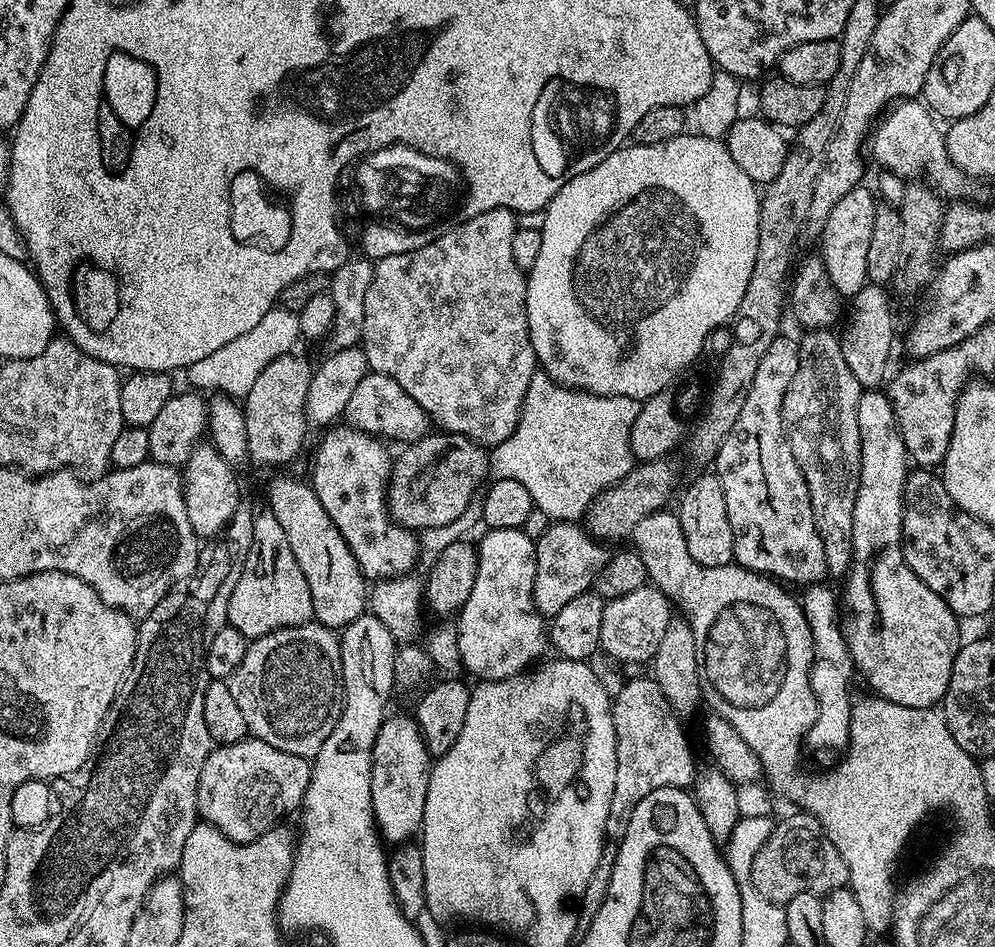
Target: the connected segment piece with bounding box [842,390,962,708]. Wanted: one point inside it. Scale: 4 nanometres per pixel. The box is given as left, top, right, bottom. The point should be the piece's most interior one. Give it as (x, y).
(902, 637)

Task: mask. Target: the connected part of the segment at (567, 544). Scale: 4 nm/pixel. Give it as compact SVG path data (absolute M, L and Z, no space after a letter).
M552 522L549 523L546 534L536 541L536 569L534 570L534 594L532 603L535 611L545 618L551 618L566 606L566 602L572 601L578 594L589 591L595 585L596 574L604 568L609 558L609 553L604 552L605 545L597 542L588 535L587 531L576 522Z

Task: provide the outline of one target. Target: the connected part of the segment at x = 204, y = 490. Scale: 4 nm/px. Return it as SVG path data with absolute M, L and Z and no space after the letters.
M211 443L197 444L194 454L190 454L188 463L182 469L184 481L184 501L186 502L186 518L190 518L190 526L201 541L207 542L219 536L234 518L237 508L241 507L240 484L236 481L234 468L222 458Z

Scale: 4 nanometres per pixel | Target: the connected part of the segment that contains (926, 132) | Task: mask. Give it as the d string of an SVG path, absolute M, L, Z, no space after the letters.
M916 98L899 101L891 105L873 127L870 133L870 156L872 148L872 156L881 164L879 166L881 169L892 172L895 176L923 178L937 196L948 202L956 202L967 197L964 195L971 190L973 181L962 170L958 170L958 166L954 166L954 162L950 162L944 145L944 132L939 126L941 127L937 117L933 115L927 104Z

